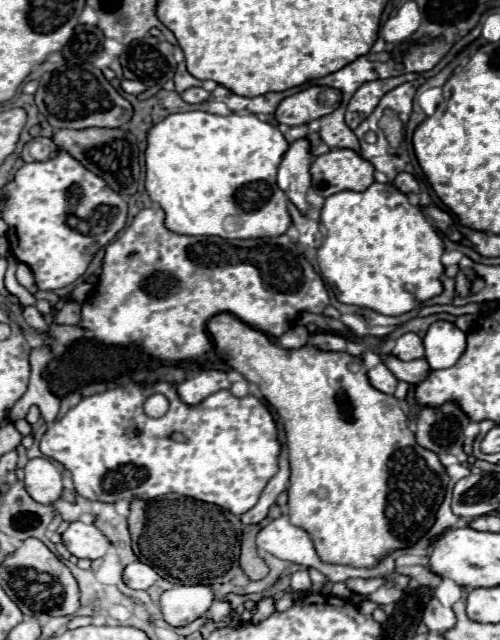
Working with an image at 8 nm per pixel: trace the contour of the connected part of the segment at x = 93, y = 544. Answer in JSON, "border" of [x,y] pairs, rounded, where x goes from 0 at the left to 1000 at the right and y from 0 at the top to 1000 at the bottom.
{"border":[[[164,814],[140,817],[140,823],[124,833],[128,855],[152,867],[156,873],[200,873],[212,867],[220,845],[212,836],[188,820],[172,820]]]}

